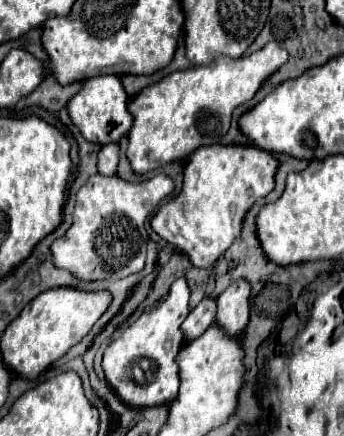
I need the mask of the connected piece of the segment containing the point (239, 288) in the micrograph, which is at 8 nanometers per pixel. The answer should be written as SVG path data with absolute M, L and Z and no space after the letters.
M238 279L216 299L218 301L216 325L222 327L228 337L240 335L248 323L248 313L250 313L248 295L250 295L248 281Z

